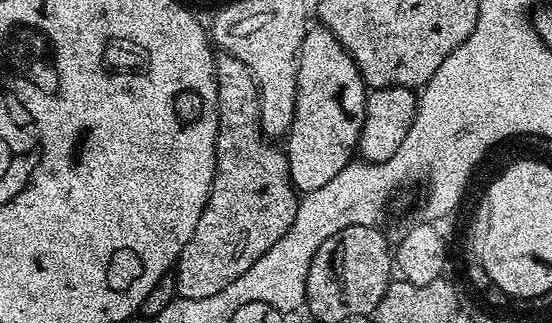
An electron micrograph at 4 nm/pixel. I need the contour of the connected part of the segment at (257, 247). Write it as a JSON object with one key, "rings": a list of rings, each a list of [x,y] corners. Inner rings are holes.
{"rings":[[[223,51],[217,52],[214,60],[220,104],[216,174],[208,202],[198,219],[198,227],[194,227],[190,243],[182,247],[182,255],[174,266],[176,292],[186,299],[207,299],[210,295],[218,295],[218,291],[222,291],[222,287],[230,287],[238,275],[246,275],[246,271],[250,271],[250,267],[254,267],[254,263],[258,263],[258,259],[262,259],[262,255],[266,255],[266,251],[270,251],[270,247],[274,247],[274,243],[290,231],[298,204],[298,190],[292,183],[285,150],[269,140],[260,126],[260,99],[252,72],[246,63],[242,63],[242,59],[234,59]]]}

